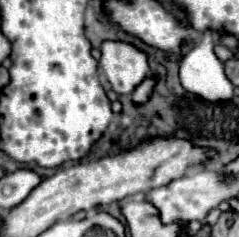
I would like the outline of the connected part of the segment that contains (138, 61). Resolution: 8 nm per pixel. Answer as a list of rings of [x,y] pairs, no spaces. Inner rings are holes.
[[[106,40],[102,44],[100,70],[106,74],[116,94],[132,94],[148,76],[148,56],[130,42]]]

